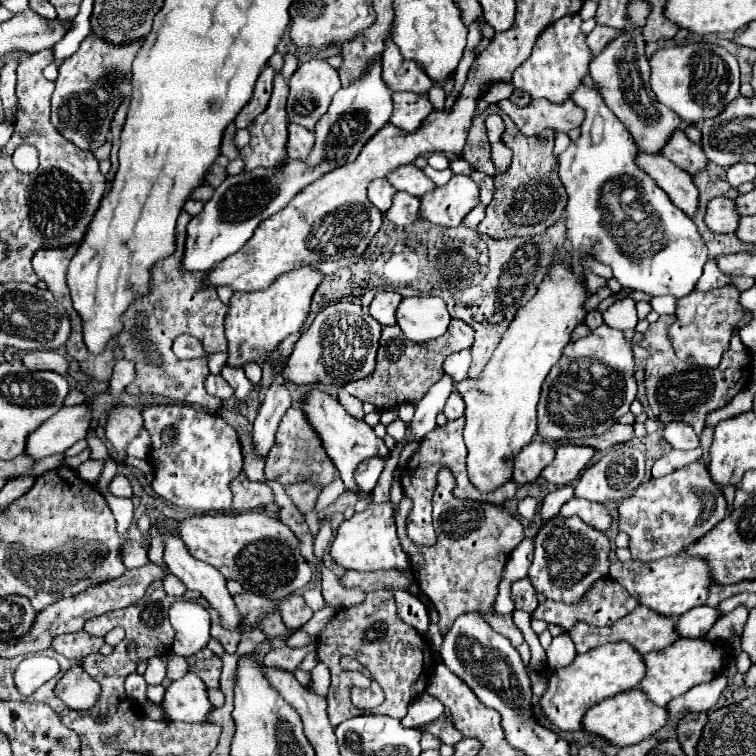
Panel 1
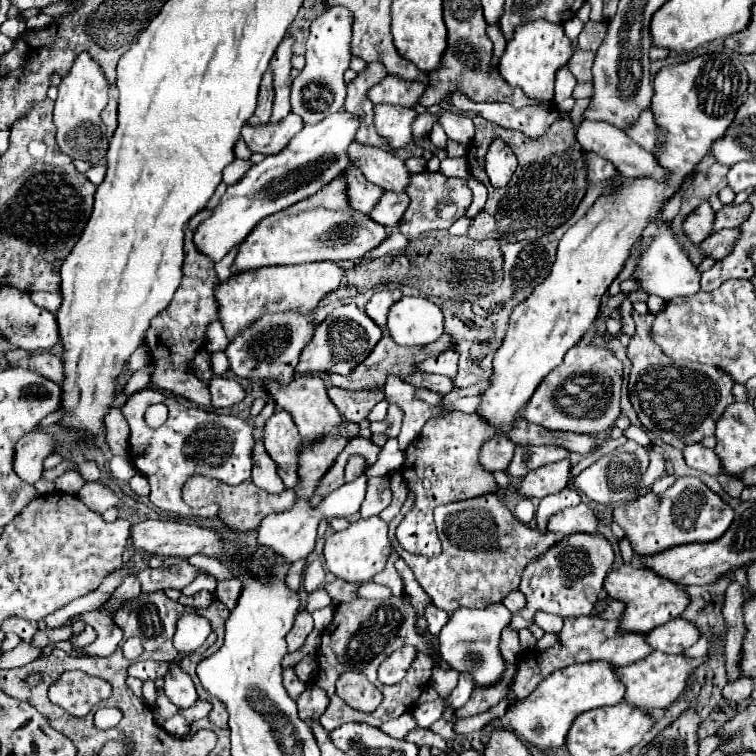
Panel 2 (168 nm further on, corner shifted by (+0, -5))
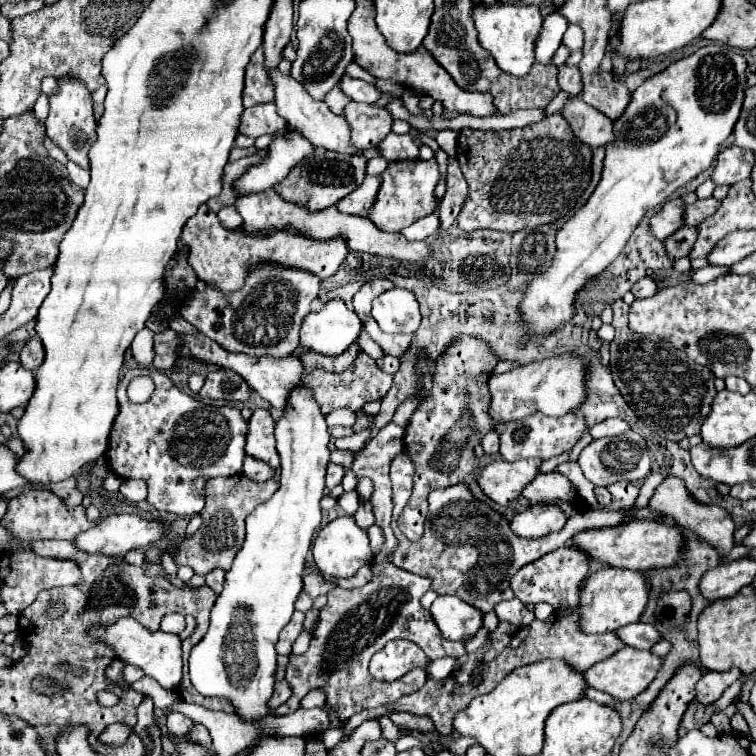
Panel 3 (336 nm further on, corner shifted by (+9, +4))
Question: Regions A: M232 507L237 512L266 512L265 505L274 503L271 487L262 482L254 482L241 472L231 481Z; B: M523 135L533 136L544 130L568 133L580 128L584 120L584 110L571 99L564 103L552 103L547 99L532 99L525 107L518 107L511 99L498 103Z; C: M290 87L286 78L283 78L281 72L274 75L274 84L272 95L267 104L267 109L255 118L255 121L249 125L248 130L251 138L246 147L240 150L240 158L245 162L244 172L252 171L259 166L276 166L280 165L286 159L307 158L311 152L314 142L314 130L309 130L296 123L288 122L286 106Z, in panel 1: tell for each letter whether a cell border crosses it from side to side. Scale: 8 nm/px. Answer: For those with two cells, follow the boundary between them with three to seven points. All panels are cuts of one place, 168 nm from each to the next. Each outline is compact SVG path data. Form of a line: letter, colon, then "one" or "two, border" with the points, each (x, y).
A: one
B: one
C: two, border (288, 122), (286, 125), (286, 144), (284, 146), (284, 151), (288, 157)

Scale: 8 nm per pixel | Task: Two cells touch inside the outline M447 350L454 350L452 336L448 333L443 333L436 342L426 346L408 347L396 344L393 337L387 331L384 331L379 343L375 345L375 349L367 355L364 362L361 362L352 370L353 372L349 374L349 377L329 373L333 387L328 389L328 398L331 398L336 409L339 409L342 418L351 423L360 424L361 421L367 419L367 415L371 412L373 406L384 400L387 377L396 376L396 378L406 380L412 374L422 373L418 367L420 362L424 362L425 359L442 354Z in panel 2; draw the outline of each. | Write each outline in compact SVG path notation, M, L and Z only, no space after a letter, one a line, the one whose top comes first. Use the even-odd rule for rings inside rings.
M384 331L379 343L375 345L375 349L372 350L371 354L367 355L364 362L361 362L354 370L352 370L353 372L349 374L349 377L346 378L339 374L329 373L329 378L331 379L333 386L343 388L343 390L384 391L387 377L396 376L396 378L406 380L407 377L412 374L422 373L421 369L418 367L420 362L424 362L425 359L442 354L442 352L447 350L454 350L452 336L448 333L443 333L436 342L432 342L426 346L408 347L396 344L393 337L389 335L387 331Z
M333 386L328 389L331 398L342 418L354 424L360 424L367 419L367 415L375 404L384 400L384 391L350 391Z

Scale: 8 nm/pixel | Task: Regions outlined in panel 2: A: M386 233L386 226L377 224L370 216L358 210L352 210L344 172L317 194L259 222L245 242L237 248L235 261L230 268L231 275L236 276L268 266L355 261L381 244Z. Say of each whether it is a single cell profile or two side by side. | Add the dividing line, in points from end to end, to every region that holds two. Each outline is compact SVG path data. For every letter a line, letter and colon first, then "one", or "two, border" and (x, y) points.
A: one

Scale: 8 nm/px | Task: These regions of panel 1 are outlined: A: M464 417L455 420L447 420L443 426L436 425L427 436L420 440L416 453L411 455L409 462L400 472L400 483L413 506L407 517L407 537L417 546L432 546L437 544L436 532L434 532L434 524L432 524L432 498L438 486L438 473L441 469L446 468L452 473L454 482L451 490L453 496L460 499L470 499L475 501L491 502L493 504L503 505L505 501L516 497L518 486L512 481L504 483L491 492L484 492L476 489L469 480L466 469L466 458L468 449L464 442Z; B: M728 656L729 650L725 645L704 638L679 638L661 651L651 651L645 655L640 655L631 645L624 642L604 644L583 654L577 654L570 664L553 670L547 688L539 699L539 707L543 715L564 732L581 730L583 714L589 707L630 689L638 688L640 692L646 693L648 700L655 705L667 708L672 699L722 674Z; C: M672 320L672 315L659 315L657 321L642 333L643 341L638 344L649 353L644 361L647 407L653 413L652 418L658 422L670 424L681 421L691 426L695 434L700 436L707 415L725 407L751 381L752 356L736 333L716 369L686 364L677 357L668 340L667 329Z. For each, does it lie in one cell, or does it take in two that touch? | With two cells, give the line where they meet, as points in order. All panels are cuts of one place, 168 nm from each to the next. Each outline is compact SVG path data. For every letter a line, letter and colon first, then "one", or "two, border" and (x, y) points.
A: one
B: two, border (642, 655), (645, 671), (638, 683), (638, 687)
C: one

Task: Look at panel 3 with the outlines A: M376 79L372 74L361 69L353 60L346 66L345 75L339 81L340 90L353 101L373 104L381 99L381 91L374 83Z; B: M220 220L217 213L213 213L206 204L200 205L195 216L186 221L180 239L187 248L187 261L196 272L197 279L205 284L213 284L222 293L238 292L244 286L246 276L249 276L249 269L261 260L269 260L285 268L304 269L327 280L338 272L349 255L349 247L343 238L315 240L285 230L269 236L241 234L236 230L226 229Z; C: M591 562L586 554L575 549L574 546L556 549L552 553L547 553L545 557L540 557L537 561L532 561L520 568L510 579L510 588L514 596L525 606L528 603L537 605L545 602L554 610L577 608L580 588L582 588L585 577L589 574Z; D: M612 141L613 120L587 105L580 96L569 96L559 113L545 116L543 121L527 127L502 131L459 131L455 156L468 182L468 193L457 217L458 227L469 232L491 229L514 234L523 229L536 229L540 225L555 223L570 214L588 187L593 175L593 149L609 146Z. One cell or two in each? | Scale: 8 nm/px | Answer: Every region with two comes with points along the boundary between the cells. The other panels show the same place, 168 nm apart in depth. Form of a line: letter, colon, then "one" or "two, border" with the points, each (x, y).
A: two, border (345, 74), (347, 73), (373, 84)
B: one
C: one
D: two, border (559, 111), (559, 114), (569, 125), (573, 134), (592, 150)

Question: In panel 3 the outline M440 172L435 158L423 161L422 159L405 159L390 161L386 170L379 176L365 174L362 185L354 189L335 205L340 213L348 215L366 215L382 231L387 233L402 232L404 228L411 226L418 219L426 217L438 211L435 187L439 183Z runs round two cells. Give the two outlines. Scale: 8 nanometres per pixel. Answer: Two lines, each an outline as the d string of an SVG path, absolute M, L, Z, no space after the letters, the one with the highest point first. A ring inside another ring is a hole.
M419 158L390 161L379 176L380 186L374 206L366 214L378 229L387 233L402 232L418 219L438 211L435 187L439 183L440 172L435 158L429 161Z
M365 174L362 185L354 189L335 205L340 213L363 216L374 206L380 186L380 176Z

